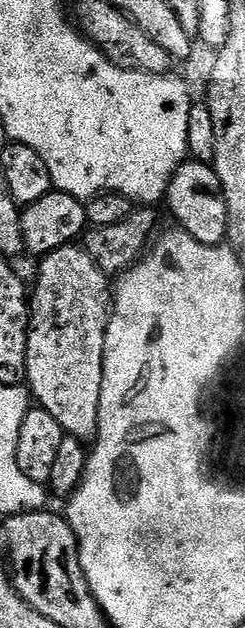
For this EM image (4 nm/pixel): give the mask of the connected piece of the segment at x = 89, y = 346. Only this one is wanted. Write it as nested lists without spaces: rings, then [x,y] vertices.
[[[67,246],[41,257],[38,281],[32,284],[30,306],[30,337],[26,351],[26,379],[33,399],[56,422],[60,422],[66,436],[75,436],[90,442],[98,435],[100,418],[100,390],[104,382],[104,350],[106,349],[106,327],[110,324],[110,284],[107,273],[96,263],[85,247]]]

